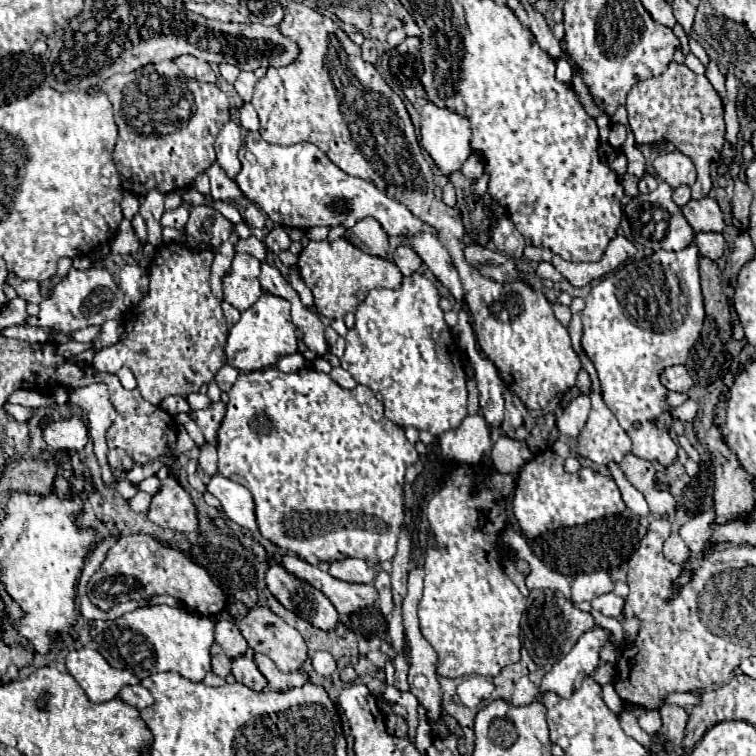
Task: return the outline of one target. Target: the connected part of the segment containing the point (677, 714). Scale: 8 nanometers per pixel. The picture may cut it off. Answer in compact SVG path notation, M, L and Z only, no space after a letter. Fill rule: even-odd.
M662 705L660 713L662 713L660 733L666 739L670 739L674 745L680 745L680 741L684 737L684 727L686 727L686 721L688 721L686 711L680 705Z

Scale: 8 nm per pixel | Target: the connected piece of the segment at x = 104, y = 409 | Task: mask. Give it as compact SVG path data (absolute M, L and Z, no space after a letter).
M90 383L86 387L78 387L70 391L70 401L80 405L88 419L88 433L94 443L94 453L102 469L102 479L106 483L112 481L112 471L108 465L108 445L106 445L106 429L116 418L116 410L110 402L110 393L106 383Z

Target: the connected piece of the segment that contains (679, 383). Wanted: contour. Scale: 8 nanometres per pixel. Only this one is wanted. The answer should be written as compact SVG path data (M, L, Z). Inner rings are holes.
M674 365L670 369L664 369L660 379L668 391L678 391L678 393L686 393L694 383L684 365Z

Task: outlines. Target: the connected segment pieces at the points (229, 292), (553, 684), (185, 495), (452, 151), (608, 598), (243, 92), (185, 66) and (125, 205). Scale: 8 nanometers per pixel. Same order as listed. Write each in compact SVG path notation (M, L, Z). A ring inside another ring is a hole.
M236 253L230 275L224 277L224 301L234 305L240 313L250 309L262 297L258 275L260 261L250 254Z
M600 627L584 633L574 649L542 677L540 693L556 693L558 697L568 699L578 689L578 685L582 685L582 681L598 667L598 653L606 645L606 635L608 633Z
M174 477L162 479L162 489L152 497L148 517L172 531L192 533L198 529L198 513L192 497Z
M426 103L420 111L420 145L430 153L436 167L444 175L452 175L460 171L462 163L472 155L470 149L470 123L464 117L458 117L456 113L450 113L448 109L438 109L436 105Z
M606 593L602 597L596 597L592 601L592 609L608 615L608 617L620 617L622 615L622 605L624 605L624 599L614 595L614 593Z
M241 71L240 77L236 79L234 87L236 87L236 93L240 95L240 99L244 103L250 103L252 101L252 93L254 93L254 85L256 85L258 77L253 72Z
M182 55L174 61L180 71L190 77L190 79L196 79L200 83L216 83L216 73L212 71L212 67L202 61L202 59L196 59L196 57L190 57L190 55Z
M126 193L124 199L122 199L122 203L120 203L120 207L122 207L124 217L126 217L126 219L132 219L132 217L138 213L138 209L140 209L138 197L136 197L134 193Z

